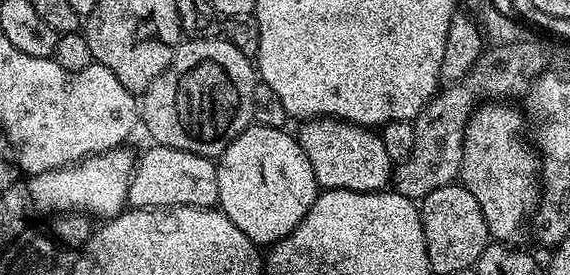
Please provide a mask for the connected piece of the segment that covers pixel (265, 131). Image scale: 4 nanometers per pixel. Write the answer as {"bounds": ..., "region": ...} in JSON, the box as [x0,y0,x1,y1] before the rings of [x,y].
{"bounds":[217,124,317,248],"region":[[[252,124],[217,158],[218,209],[259,248],[270,247],[289,236],[315,203],[317,183],[313,168],[298,141],[287,133],[286,129]]]}

